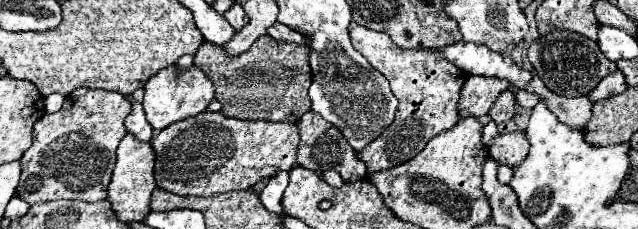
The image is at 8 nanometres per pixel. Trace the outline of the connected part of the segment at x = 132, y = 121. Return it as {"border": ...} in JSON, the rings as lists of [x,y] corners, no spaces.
{"border":[[[124,96],[124,98],[132,104],[132,110],[130,110],[130,114],[126,116],[126,120],[124,120],[126,130],[128,130],[130,134],[134,134],[136,138],[140,138],[140,140],[150,140],[154,130],[152,130],[152,126],[148,124],[148,120],[146,120],[146,116],[144,116],[142,104],[136,102],[132,96]]]}

